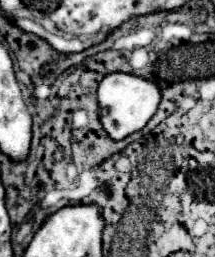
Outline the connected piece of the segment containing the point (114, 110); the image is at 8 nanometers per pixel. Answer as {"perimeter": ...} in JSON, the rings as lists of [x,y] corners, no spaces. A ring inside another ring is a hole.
{"perimeter":[[[113,72],[113,74],[107,74],[99,84],[99,116],[101,116],[103,128],[113,140],[123,140],[125,136],[141,130],[157,112],[159,102],[161,102],[159,84],[135,74]]]}

